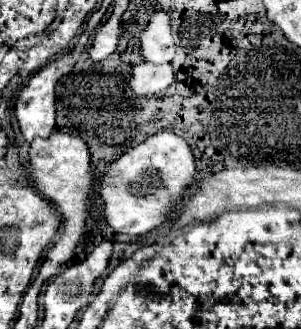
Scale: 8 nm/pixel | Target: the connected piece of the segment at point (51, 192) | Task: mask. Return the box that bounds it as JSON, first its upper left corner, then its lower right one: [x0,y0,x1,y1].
[29,132,93,264]

